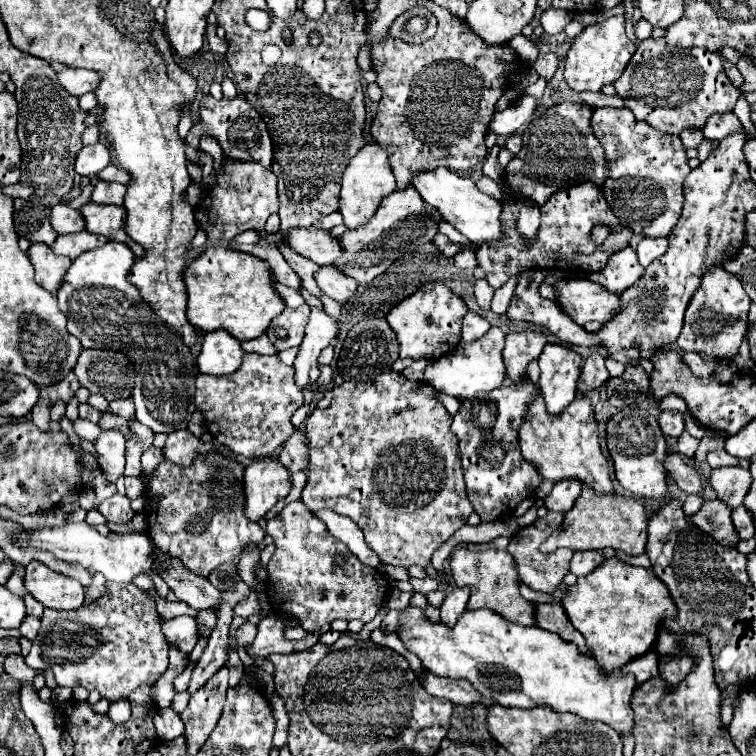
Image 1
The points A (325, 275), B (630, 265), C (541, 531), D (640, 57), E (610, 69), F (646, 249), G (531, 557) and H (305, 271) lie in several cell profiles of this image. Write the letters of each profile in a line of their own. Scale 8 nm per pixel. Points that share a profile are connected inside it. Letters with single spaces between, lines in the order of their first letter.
A
B
C G
D
E
F
H

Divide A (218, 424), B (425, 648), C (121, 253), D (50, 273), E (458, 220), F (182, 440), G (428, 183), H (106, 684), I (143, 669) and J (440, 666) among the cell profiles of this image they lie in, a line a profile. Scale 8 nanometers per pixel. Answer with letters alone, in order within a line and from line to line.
A
B J
C
D
E G
F
H I

